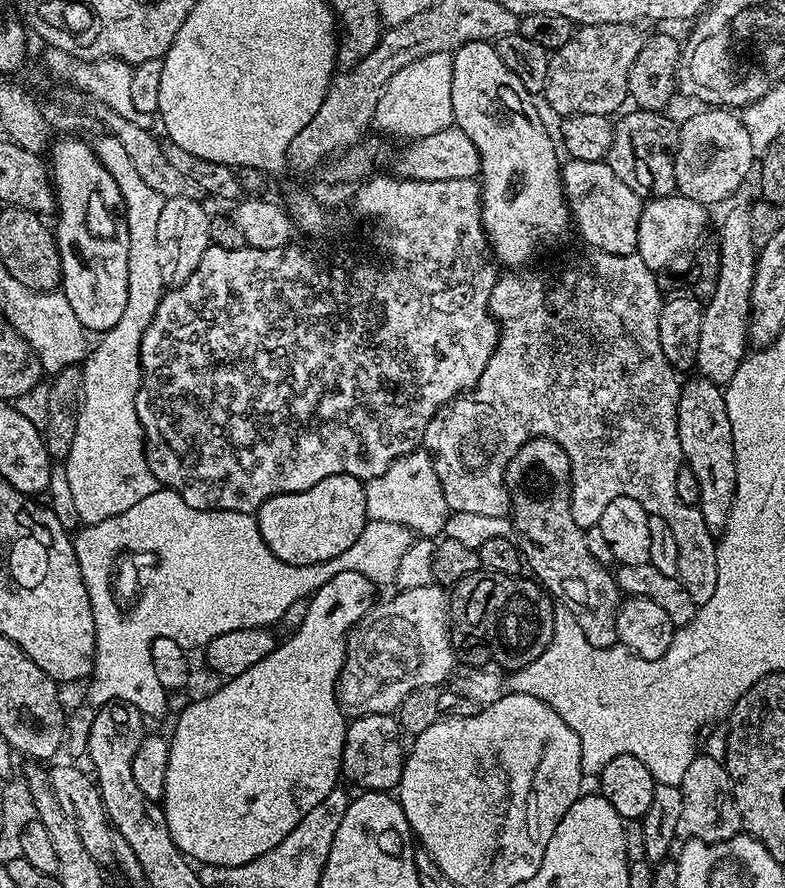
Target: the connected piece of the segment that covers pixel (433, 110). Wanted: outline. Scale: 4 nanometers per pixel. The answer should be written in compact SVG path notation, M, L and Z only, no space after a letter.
M452 53L426 54L426 58L410 62L410 66L398 70L398 74L389 78L384 93L378 98L372 123L377 129L380 127L392 136L401 136L404 142L426 138L424 128L428 128L428 134L438 134L438 130L451 128L454 121L450 86L454 86Z

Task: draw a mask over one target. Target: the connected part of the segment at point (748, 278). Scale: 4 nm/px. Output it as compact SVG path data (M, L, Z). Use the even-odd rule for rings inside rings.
M733 203L728 213L724 216L724 225L720 228L720 269L718 270L718 286L714 294L703 305L702 334L698 337L698 358L696 368L699 375L707 380L713 380L718 386L727 386L734 378L740 364L745 363L746 351L744 346L749 345L748 326L752 310L752 287L754 286L754 274L756 273L756 258L758 255L758 240L756 244L756 232L754 227L753 209L744 204Z

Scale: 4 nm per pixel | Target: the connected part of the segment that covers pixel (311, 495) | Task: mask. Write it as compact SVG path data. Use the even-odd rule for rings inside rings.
M338 474L330 478L322 478L322 482L310 486L310 490L278 494L262 502L262 506L254 515L266 546L270 546L272 553L282 558L282 562L290 562L294 566L306 566L326 562L330 558L338 558L342 550L350 550L350 546L358 542L358 534L362 534L362 530L368 525L364 486L365 481L346 474Z

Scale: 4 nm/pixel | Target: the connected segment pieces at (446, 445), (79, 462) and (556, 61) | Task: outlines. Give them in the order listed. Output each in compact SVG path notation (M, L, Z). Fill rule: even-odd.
M595 250L589 251L587 254L589 256L582 257L577 264L562 269L553 280L548 276L539 276L536 272L516 276L520 274L512 270L505 271L505 276L503 273L497 279L495 286L490 290L490 302L488 303L488 311L498 321L500 330L494 354L490 354L490 362L486 362L486 370L482 370L482 378L478 378L475 386L457 396L434 414L434 418L428 424L428 429L424 432L422 444L431 455L432 465L442 486L442 494L446 494L446 502L451 511L507 517L510 512L510 489L504 482L504 471L508 469L510 458L527 440L543 438L558 442L558 446L562 446L562 450L566 450L572 467L570 514L574 518L574 522L578 522L578 526L585 530L597 527L602 518L602 510L606 510L606 506L610 506L610 502L614 498L623 496L625 492L632 492L632 498L648 511L649 516L661 516L666 522L666 526L670 526L670 531L674 534L674 542L678 542L676 576L682 582L686 594L690 594L690 598L694 598L694 602L699 606L710 602L714 590L718 587L718 562L716 561L718 540L706 526L706 518L702 518L697 505L682 502L682 498L678 498L678 490L668 492L668 488L674 487L674 478L679 470L676 467L676 456L648 456L648 460L652 460L652 464L648 464L648 468L652 468L652 472L648 472L648 488L652 488L652 492L648 492L648 488L644 488L644 492L636 492L636 488L632 488L632 480L628 480L628 472L624 472L624 448L636 448L636 440L640 440L640 444L648 444L648 448L676 448L676 438L678 438L678 410L676 407L680 401L682 380L676 369L670 366L670 362L666 362L666 354L662 354L662 342L658 342L658 318L662 303L660 288L656 285L658 276L657 273L648 269L646 262L642 262L640 256L635 254L615 256ZM596 436L620 436L620 444L616 444L616 452L612 452L612 444L608 444L608 452L604 452L604 448L596 448Z
M104 134L100 141L95 141L94 147L96 157L110 170L110 178L122 190L130 250L126 258L126 307L122 318L99 337L100 345L88 352L82 364L84 395L78 426L74 430L74 446L70 446L70 454L62 464L74 494L74 507L84 526L122 514L157 490L158 481L149 470L144 431L136 412L136 396L140 389L142 334L146 334L146 326L150 326L154 310L158 310L158 302L162 302L166 291L158 255L158 217L165 199L141 179L118 138Z
M589 24L587 26L580 26L573 31L570 42L566 42L566 46L557 48L551 53L548 62L548 81L544 87L542 96L543 99L548 99L548 104L557 112L557 117L563 118L573 116L574 114L602 114L603 116L611 117L613 115L612 112L617 111L616 113L619 113L625 107L623 104L626 104L628 100L628 75L630 74L630 66L634 66L634 58L638 58L638 50L642 50L646 39L645 33L640 33L640 30L634 24Z

